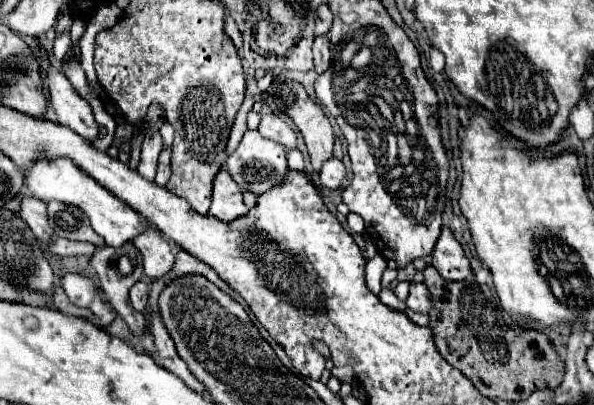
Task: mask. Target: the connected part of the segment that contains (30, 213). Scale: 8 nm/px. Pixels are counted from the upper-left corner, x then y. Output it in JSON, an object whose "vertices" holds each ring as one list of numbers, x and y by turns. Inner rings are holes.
{"vertices":[[23,196,21,208,19,208,19,216,23,216,23,220,29,224,29,228,35,232,35,236,41,242,47,242,53,236,53,232,51,232,51,228,47,224,45,202,35,200,31,196]]}

